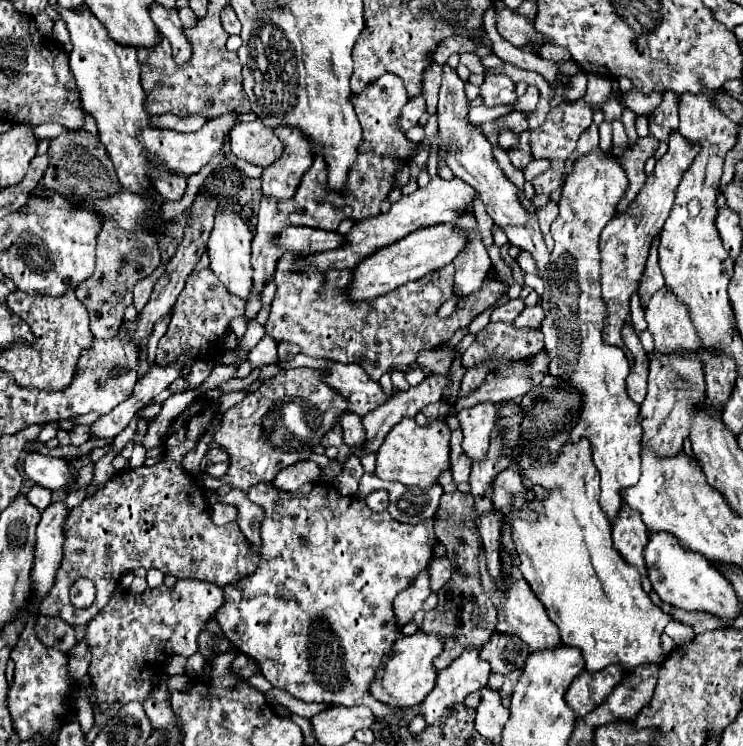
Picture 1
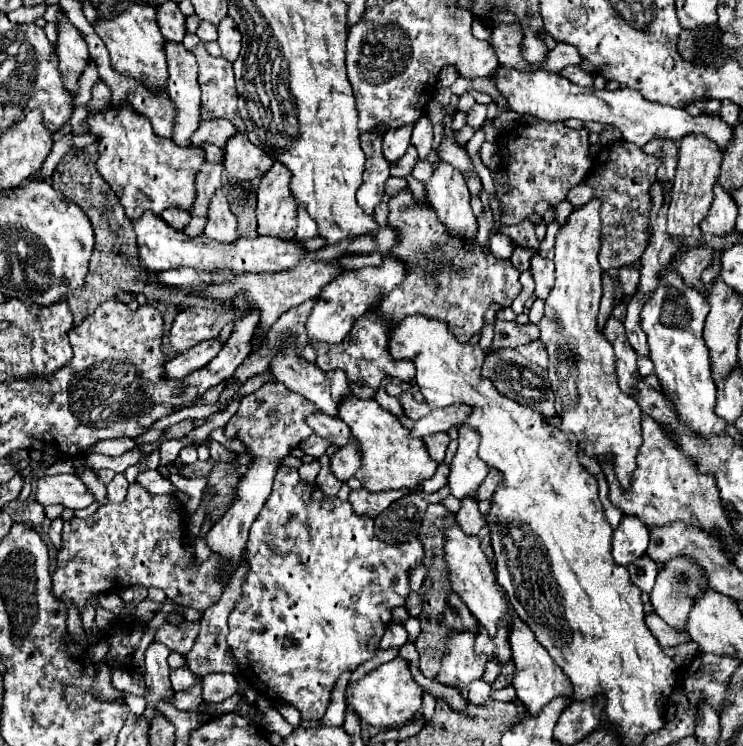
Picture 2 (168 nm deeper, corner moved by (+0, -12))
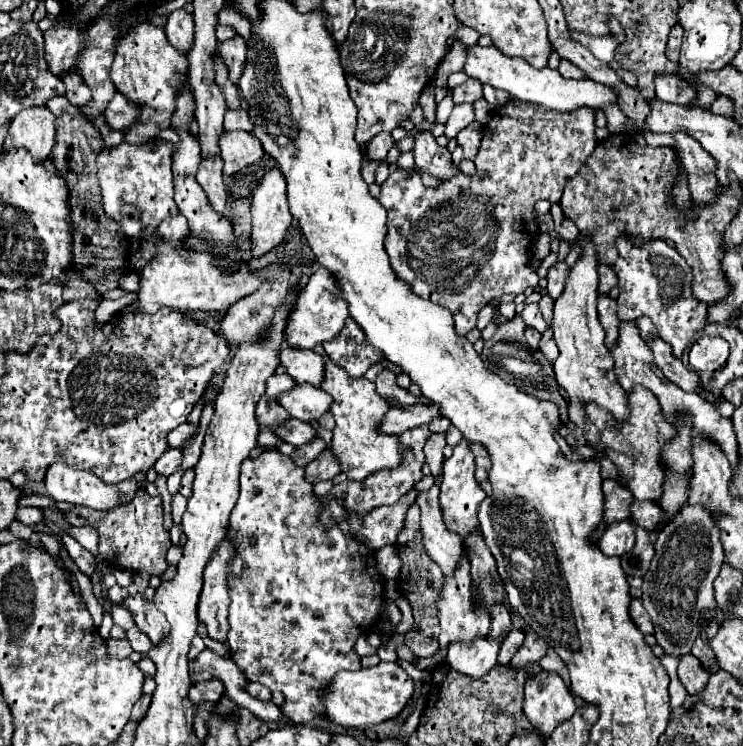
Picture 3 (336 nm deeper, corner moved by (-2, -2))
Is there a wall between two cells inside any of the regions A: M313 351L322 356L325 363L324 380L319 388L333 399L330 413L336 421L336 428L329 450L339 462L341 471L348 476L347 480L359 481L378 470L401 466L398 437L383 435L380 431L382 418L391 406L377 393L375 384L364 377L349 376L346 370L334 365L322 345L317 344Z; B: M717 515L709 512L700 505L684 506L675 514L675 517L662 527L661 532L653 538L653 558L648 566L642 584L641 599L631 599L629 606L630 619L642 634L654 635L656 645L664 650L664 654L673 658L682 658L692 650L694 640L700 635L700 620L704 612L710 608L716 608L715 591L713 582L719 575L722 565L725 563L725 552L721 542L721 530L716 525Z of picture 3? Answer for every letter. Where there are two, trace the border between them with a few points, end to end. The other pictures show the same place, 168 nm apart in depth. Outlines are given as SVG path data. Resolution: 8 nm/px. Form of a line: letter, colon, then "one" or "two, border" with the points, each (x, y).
A: one
B: two, border (641, 599), (641, 606), (652, 623), (653, 634)

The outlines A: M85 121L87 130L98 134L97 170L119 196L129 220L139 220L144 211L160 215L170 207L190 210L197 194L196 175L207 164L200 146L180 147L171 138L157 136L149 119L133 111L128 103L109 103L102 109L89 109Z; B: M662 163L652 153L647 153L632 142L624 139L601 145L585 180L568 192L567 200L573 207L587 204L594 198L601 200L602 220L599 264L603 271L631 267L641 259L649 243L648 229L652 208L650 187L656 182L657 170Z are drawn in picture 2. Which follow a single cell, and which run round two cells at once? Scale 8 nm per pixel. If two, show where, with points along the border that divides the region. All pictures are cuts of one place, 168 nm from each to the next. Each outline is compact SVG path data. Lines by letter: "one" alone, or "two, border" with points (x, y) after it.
A: one
B: one

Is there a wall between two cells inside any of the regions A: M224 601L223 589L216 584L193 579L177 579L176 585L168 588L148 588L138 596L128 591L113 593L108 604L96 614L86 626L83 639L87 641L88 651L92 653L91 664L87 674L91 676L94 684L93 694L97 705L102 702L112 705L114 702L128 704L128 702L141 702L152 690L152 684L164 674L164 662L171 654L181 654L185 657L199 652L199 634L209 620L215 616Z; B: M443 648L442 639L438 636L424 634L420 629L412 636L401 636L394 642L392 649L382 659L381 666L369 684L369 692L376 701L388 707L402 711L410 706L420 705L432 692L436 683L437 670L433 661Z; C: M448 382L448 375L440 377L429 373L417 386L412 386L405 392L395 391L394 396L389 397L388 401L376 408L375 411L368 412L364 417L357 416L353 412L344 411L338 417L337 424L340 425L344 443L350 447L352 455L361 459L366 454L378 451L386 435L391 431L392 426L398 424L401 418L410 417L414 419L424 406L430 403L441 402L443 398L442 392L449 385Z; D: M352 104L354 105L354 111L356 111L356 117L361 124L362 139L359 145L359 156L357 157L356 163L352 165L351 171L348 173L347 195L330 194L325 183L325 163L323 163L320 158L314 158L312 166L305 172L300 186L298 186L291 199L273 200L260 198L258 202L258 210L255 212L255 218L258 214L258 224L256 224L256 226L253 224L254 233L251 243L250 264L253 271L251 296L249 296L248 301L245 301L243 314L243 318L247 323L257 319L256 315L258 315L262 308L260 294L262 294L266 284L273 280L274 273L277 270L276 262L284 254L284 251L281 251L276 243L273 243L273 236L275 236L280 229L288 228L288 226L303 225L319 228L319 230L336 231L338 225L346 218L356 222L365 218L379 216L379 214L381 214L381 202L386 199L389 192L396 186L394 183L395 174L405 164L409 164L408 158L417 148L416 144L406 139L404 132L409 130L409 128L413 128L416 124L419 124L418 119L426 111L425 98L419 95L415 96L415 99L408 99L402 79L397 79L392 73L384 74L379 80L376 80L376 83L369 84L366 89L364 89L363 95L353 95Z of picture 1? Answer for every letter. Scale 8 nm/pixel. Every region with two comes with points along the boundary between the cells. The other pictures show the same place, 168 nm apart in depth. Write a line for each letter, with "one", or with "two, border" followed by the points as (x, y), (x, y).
A: one
B: one
C: two, border (361, 417), (364, 442), (359, 448), (352, 447), (350, 449)
D: two, border (409, 99), (400, 109), (396, 122), (396, 126), (403, 133)

